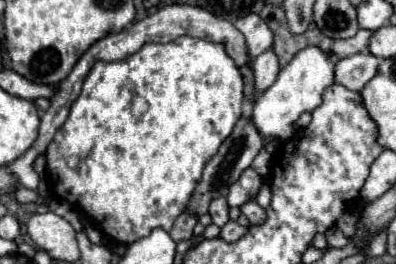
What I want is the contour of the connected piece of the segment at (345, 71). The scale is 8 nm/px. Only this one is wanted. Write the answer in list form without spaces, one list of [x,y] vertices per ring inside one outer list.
[[[357,53],[345,59],[339,59],[335,67],[335,83],[361,91],[369,79],[377,73],[377,57],[373,53]]]

